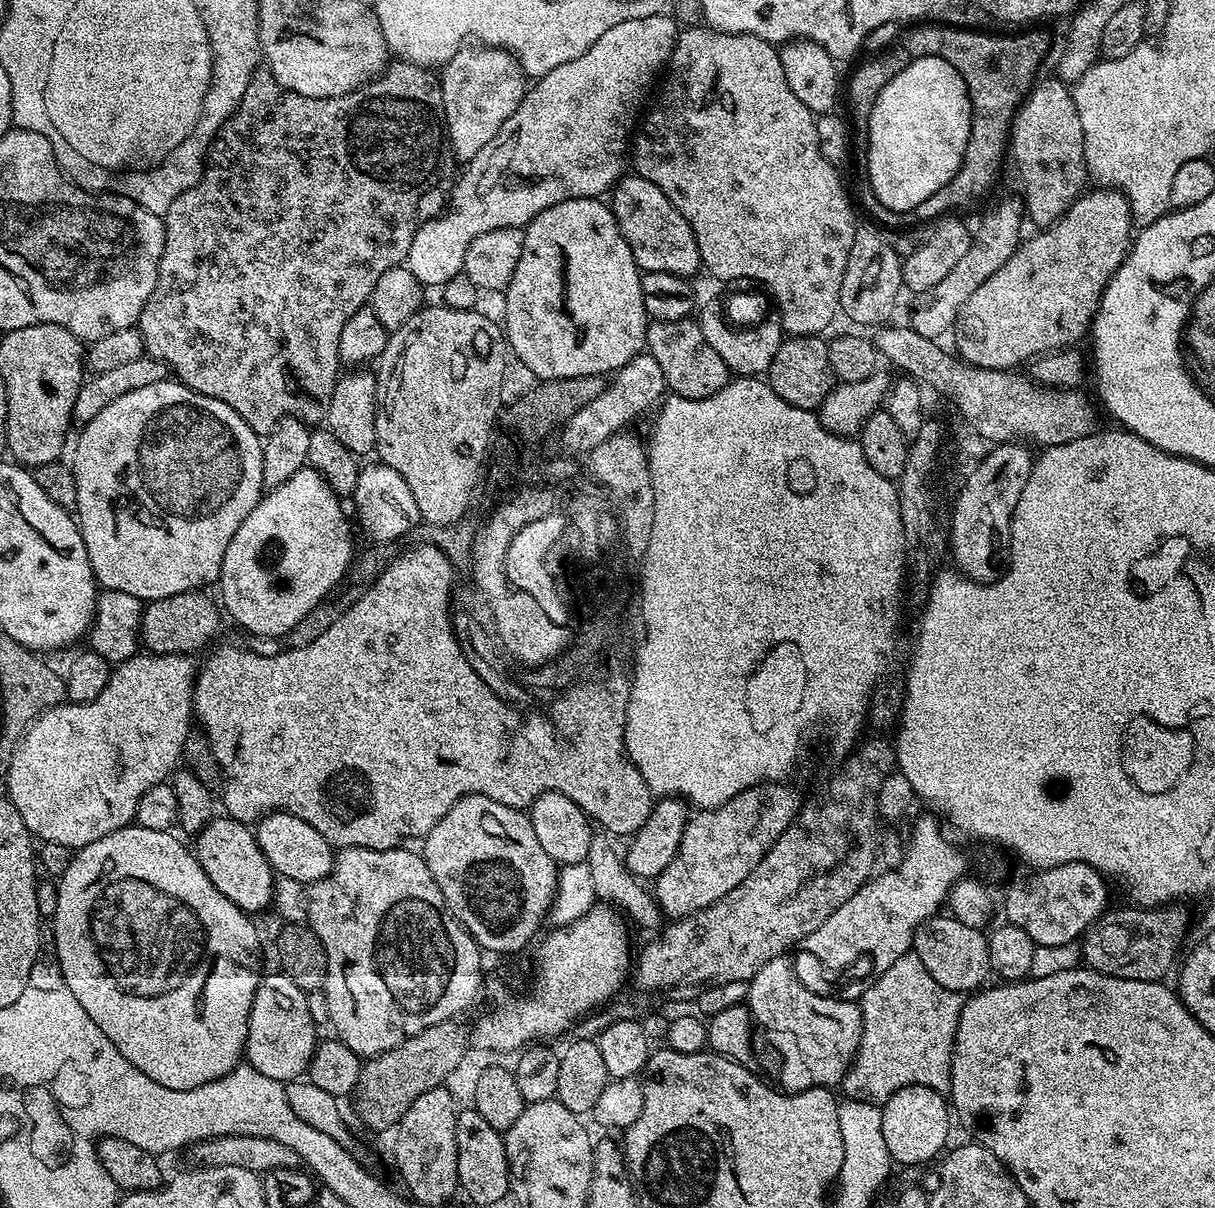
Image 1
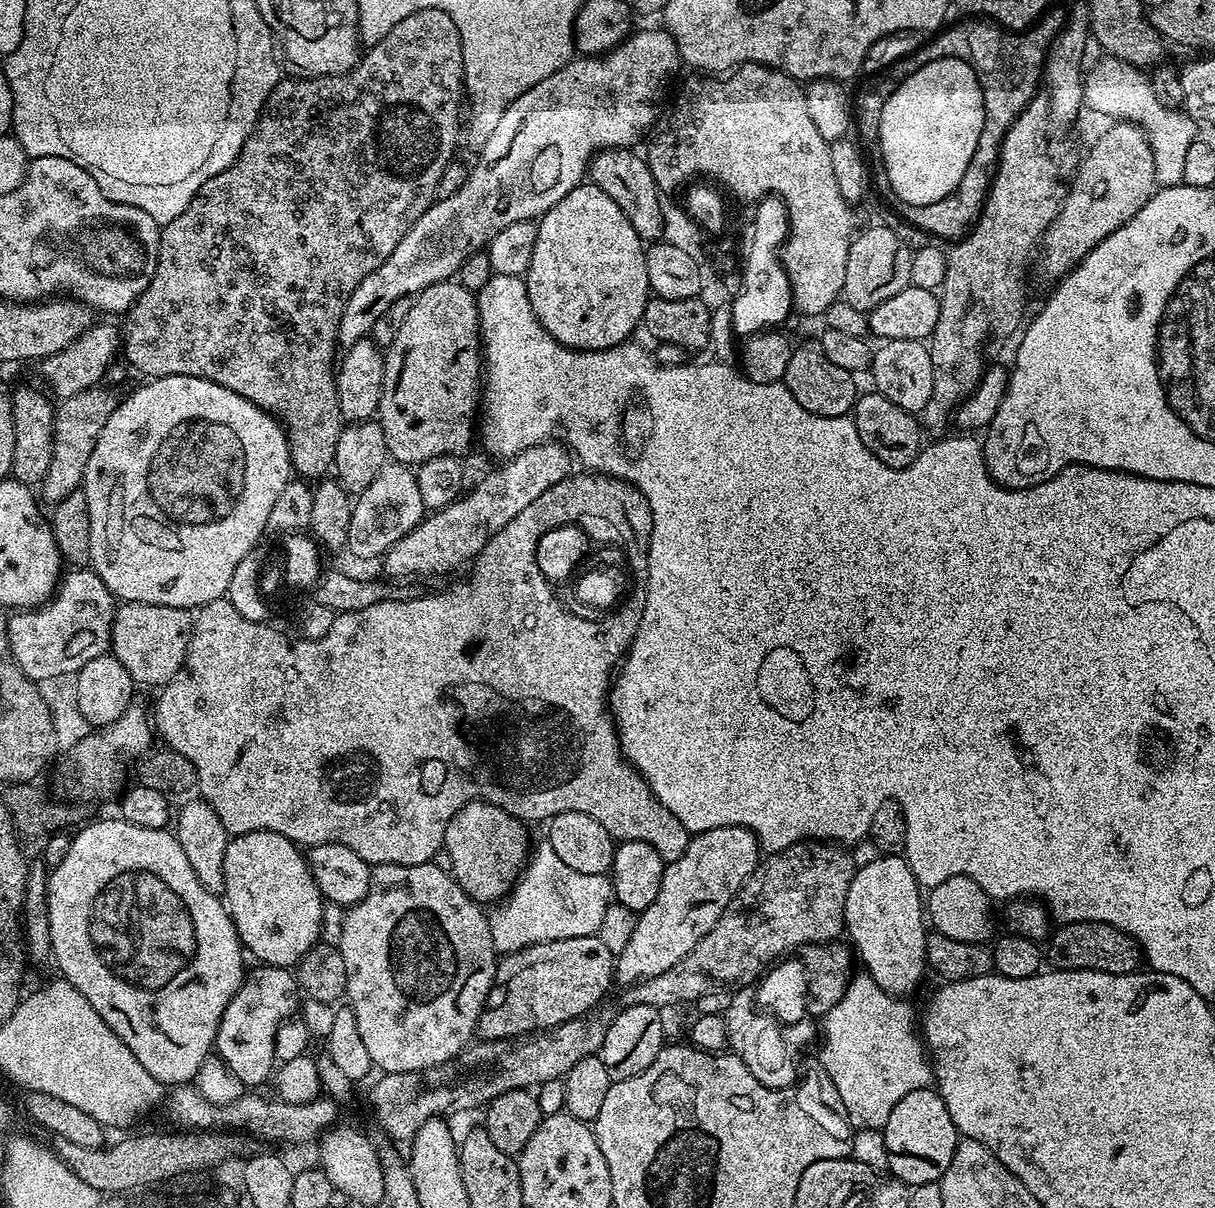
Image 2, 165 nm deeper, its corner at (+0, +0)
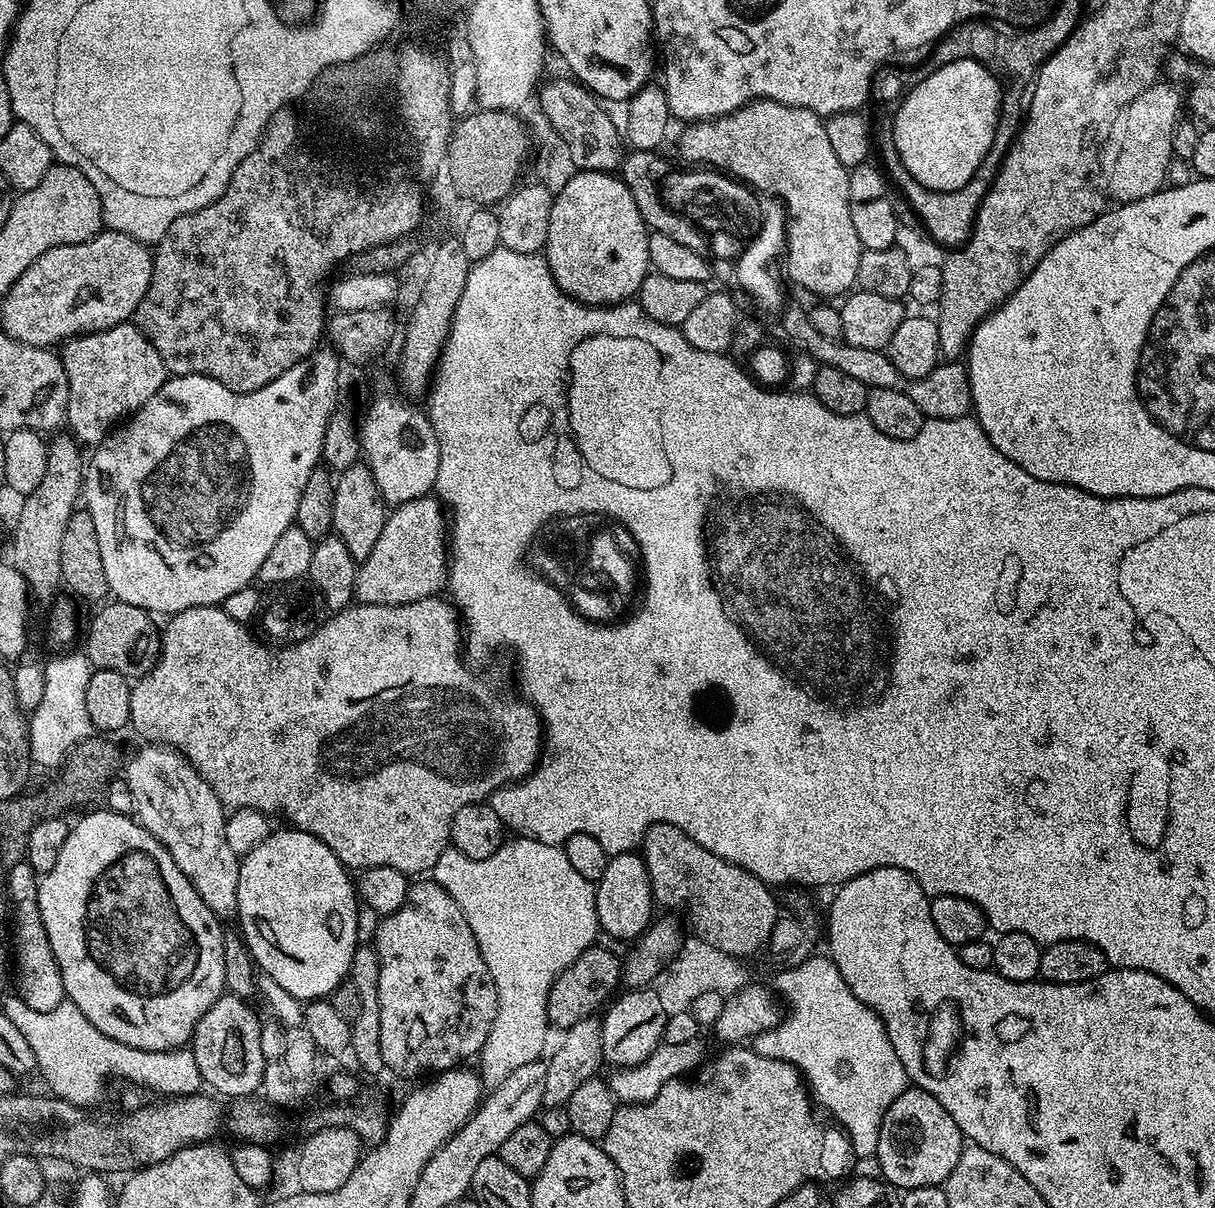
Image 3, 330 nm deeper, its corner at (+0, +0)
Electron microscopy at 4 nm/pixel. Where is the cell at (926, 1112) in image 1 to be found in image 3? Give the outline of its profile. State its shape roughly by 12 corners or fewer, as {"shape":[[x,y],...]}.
{"shape":[[909,1086],[882,1118],[875,1158],[901,1190],[950,1178],[954,1118]]}

